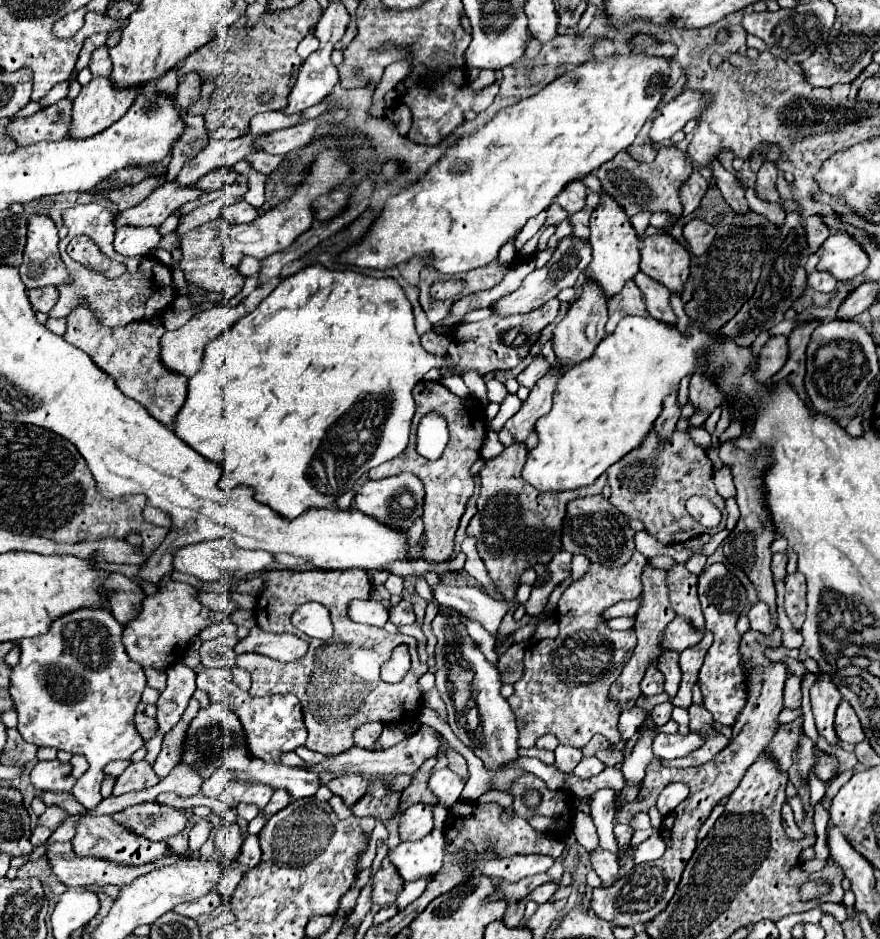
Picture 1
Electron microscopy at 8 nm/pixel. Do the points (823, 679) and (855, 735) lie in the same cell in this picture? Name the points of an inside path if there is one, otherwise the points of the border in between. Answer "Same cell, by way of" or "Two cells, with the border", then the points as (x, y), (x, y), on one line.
Two cells, with the border (839, 741), (838, 735), (835, 731), (834, 718), (836, 710), (838, 709), (838, 706), (840, 705), (840, 702), (843, 699)

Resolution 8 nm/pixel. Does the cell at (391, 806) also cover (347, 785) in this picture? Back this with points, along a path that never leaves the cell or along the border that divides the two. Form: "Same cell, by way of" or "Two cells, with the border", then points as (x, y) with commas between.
Two cells, with the border (351, 807), (354, 806), (354, 804), (357, 804), (366, 795), (367, 789), (369, 788), (369, 781)

